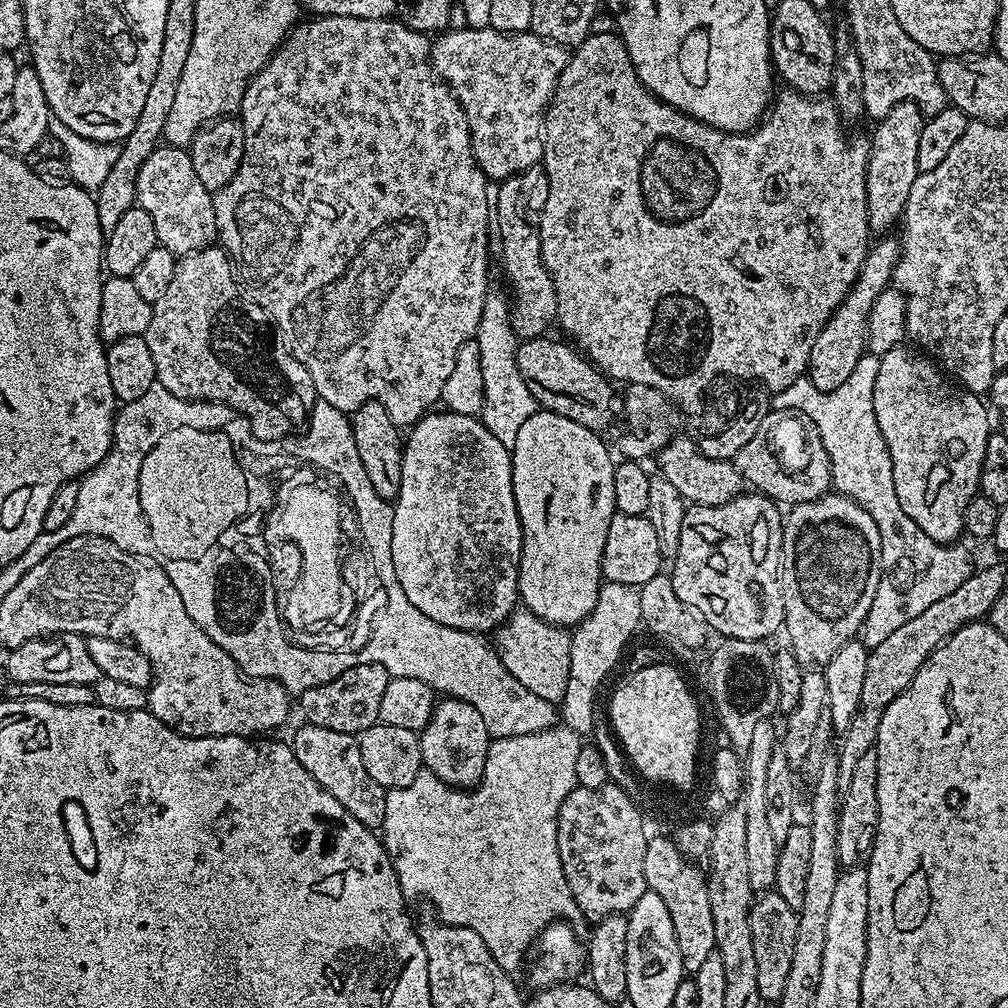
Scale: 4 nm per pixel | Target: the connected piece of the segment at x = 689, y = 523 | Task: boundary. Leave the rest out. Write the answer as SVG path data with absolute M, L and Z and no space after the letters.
M742 494L738 498L734 498L730 502L726 502L725 504L719 504L718 506L706 506L705 504L697 504L695 506L689 507L687 511L684 513L684 521L682 522L682 530L680 531L680 541L678 542L678 550L674 554L674 560L676 560L676 565L673 566L672 570L670 570L670 577L674 584L674 590L677 591L677 598L681 599L684 603L689 603L690 606L697 607L698 610L705 615L706 619L708 619L708 623L711 625L713 629L718 633L721 632L721 637L724 638L735 638L738 636L751 636L753 638L772 638L772 635L775 634L776 631L781 631L783 622L784 622L784 584L782 583L782 579L780 580L780 556L782 560L782 553L784 552L784 538L786 535L786 524L782 519L782 512L780 516L780 512L776 507L778 507L777 501L773 499L773 497L767 494L759 494L760 496L748 496L749 494Z

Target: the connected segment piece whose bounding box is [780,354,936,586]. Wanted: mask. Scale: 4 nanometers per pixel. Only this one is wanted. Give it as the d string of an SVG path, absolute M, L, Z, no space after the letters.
M865 354L861 356L858 366L854 366L854 374L850 374L850 378L846 378L846 382L832 392L816 396L811 380L801 378L780 393L784 395L784 400L800 400L800 404L804 404L804 413L818 426L828 456L832 459L835 487L853 500L859 500L874 518L882 538L880 580L890 582L892 586L892 582L898 584L910 570L910 550L914 550L914 544L930 544L936 540L927 536L912 521L910 514L902 510L902 502L898 502L898 494L894 490L890 450L874 412L874 378L878 378L879 365L879 355Z

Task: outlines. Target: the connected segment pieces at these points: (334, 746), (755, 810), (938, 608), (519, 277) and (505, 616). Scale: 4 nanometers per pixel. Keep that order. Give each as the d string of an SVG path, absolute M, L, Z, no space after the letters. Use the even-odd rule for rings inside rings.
M307 722L290 739L293 754L302 762L302 766L315 778L330 795L338 801L358 822L367 828L376 830L383 825L386 818L386 789L362 766L359 739L353 733L342 730L330 730Z
M763 720L754 730L754 738L746 753L746 791L742 803L746 810L746 866L750 866L750 886L753 893L771 892L776 887L776 875L782 866L781 845L776 843L774 830L767 818L768 800L766 798L767 768L772 753L778 748L778 732L772 729L772 720Z
M990 566L977 569L970 578L941 593L933 605L909 618L905 625L898 626L885 641L869 649L859 708L843 737L842 754L839 762L836 762L836 785L839 791L849 788L855 763L875 747L879 723L882 722L886 706L913 681L914 674L925 664L934 649L940 647L958 629L983 619L1003 592L1002 574L998 569Z
M540 166L527 168L497 188L500 189L494 192L494 216L500 219L500 236L504 239L503 271L507 282L512 283L512 328L521 341L534 340L547 333L544 331L554 324L556 316L556 288L540 252L540 227L548 197L548 173Z
M429 411L419 422L411 425L409 432L412 433L409 436L407 433L402 444L404 456L412 456L412 480L428 480L428 528L448 528L444 532L450 536L450 528L454 532L454 524L476 522L480 516L482 520L500 516L500 556L492 556L492 552L464 552L464 556L456 556L456 552L432 552L432 556L424 560L424 568L408 568L408 560L400 560L400 556L408 556L408 552L392 548L392 561L406 598L410 598L410 602L422 610L422 614L440 624L460 628L463 632L488 634L491 628L499 629L517 611L520 596L518 565L523 532L513 494L511 449L490 432L483 419L466 411L436 411ZM456 436L460 436L460 454L454 440Z

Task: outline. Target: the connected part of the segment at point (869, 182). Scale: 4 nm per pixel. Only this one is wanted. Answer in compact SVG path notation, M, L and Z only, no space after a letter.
M911 100L902 102L886 114L870 132L868 169L866 170L866 206L868 207L868 231L888 234L892 226L903 217L904 207L910 198L910 186L918 171L918 138L922 138L922 126L926 117Z

